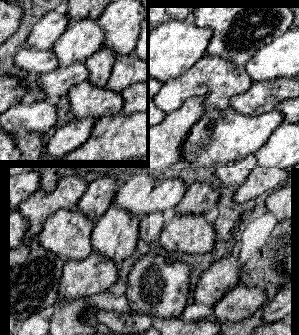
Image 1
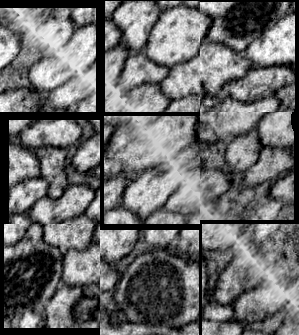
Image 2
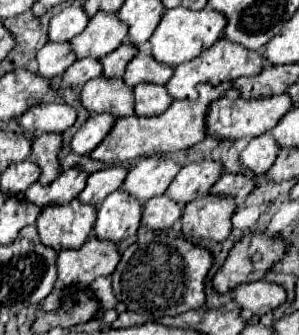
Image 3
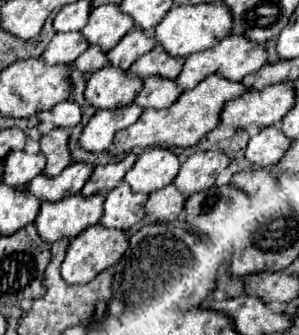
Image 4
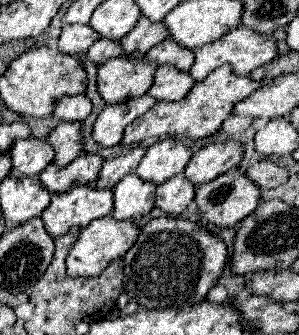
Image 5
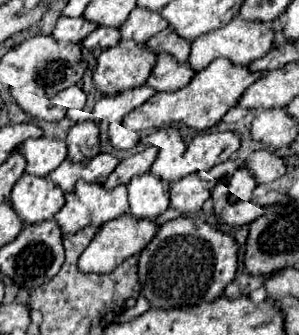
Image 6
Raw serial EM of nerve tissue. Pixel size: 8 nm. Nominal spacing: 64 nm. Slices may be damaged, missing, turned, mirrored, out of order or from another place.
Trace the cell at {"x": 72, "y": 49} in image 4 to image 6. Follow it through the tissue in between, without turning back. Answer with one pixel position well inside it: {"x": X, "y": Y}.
{"x": 67, "y": 30}

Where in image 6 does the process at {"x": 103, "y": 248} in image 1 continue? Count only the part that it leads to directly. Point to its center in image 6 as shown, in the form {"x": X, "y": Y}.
{"x": 149, "y": 198}

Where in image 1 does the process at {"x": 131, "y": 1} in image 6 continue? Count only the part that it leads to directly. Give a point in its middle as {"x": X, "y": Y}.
{"x": 83, "y": 38}

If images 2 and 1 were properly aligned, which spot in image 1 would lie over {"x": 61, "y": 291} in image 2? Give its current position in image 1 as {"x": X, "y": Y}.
{"x": 64, "y": 294}

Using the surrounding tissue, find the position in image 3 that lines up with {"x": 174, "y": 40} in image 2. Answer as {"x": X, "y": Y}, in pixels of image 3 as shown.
{"x": 172, "y": 44}

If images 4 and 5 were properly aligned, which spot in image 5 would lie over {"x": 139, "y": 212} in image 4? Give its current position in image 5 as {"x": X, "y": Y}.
{"x": 144, "y": 209}

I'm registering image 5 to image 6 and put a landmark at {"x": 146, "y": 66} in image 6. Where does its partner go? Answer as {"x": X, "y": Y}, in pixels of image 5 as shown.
{"x": 156, "y": 70}

